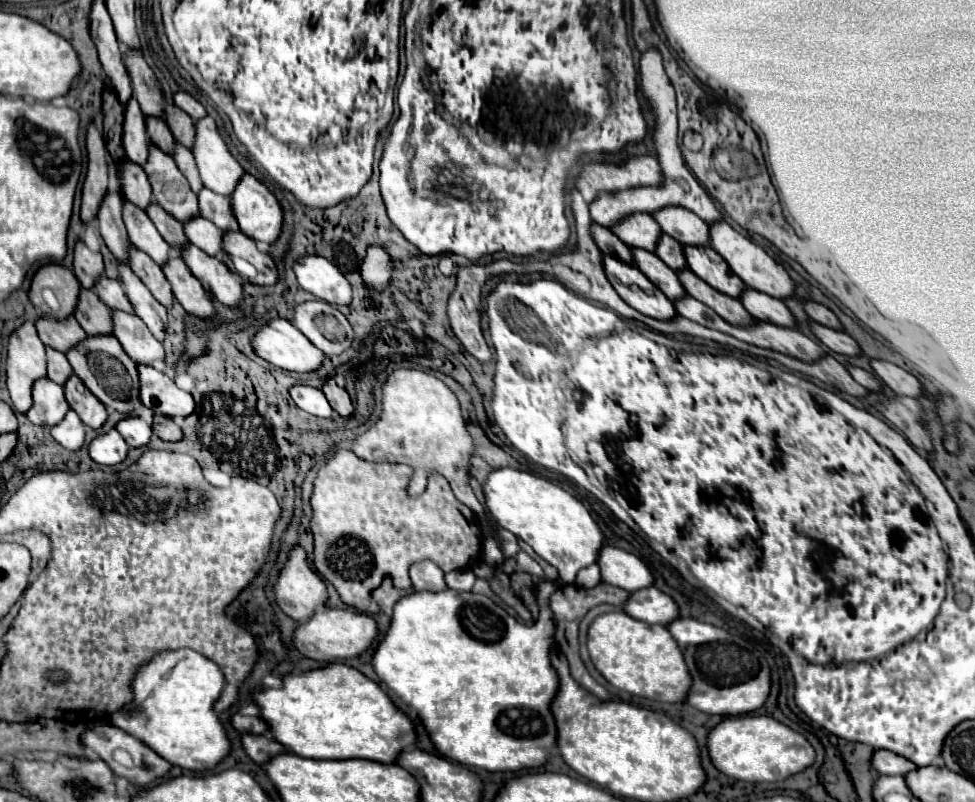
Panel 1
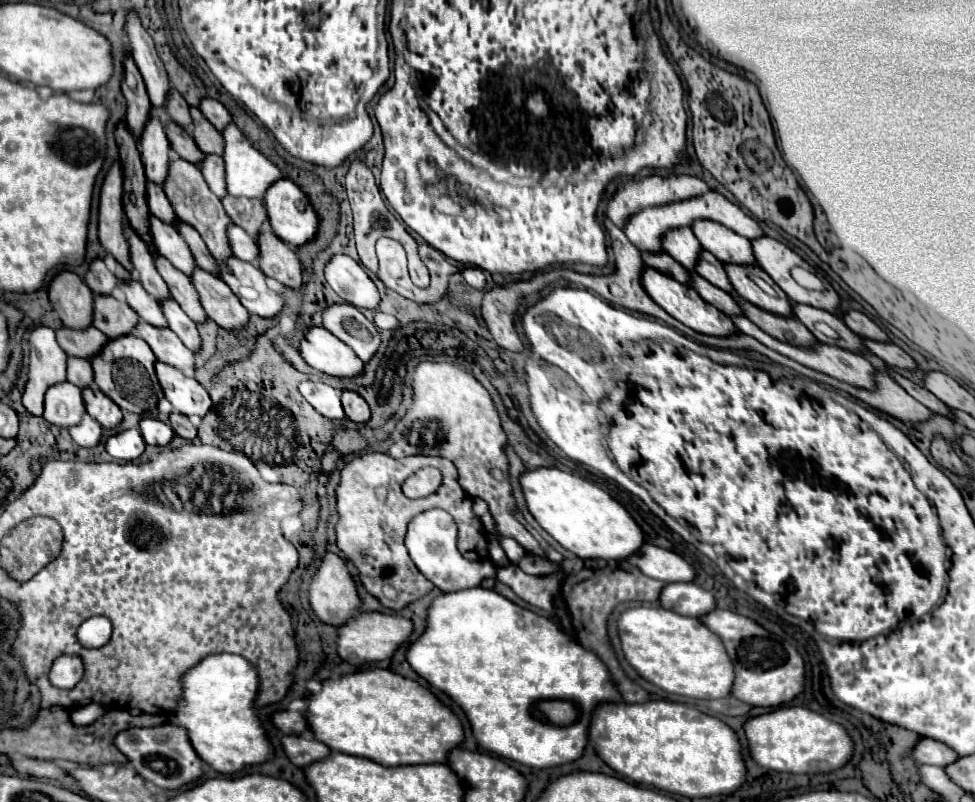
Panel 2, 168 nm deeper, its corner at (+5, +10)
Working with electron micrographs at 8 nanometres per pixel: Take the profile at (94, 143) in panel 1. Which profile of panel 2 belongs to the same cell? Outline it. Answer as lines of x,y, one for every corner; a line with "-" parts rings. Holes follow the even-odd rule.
112,161
102,187
100,187
100,201
98,201
98,239
102,247
114,255
128,271
128,245
122,231
122,169
116,161

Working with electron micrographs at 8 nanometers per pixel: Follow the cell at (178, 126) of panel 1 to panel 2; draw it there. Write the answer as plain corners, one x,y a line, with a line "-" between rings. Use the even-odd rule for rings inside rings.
190,107
190,115
192,115
190,135
192,139
196,139
198,149
204,153
222,153
222,147
220,147
222,135
218,133
218,129
214,129
214,125
204,119
198,107

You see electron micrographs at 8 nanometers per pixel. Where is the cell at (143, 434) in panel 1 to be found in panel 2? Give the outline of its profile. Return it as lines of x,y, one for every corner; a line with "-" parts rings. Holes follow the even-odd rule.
142,417
138,423
138,429
148,445
166,445
174,437
174,431
170,425
150,417

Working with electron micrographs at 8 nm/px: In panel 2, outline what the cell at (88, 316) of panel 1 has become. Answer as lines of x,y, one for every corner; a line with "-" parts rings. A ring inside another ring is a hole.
94,295
94,317
92,325
100,329
106,337
122,337
134,331
138,323
138,315
124,305
122,301
114,299
112,295

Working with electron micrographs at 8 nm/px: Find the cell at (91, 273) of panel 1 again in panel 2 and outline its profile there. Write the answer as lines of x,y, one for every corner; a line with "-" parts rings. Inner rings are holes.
100,257
90,261
90,267
84,275
84,281
94,293
104,293
104,295
110,295
118,283
116,277
110,273
110,269
104,265
104,261

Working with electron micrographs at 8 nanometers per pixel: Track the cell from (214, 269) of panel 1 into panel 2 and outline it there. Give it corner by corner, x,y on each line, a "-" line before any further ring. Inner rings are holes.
228,257
218,263
218,277
232,289
232,293
236,293
250,313
274,317
282,311
282,297
266,287
264,273
256,265

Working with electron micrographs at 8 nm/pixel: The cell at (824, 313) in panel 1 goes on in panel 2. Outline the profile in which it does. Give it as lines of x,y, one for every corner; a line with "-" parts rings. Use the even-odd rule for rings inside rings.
842,311
842,321
860,337
866,339
874,339
874,341
888,341
888,335
884,329
880,329
872,319
868,319
864,313
860,311

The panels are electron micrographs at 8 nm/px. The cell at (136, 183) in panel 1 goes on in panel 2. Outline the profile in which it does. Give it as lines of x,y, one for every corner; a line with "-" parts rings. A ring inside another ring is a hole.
146,181
146,203
150,213
154,213
158,219
166,223
174,223
178,217
174,215
164,191
160,185
152,185
152,181

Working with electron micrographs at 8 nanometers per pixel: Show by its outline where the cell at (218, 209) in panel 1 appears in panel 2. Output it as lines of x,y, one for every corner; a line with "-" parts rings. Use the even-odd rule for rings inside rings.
226,195
220,199
220,203
224,205
224,211
228,211
228,217
252,237
256,237
260,225
266,223
266,211
260,199

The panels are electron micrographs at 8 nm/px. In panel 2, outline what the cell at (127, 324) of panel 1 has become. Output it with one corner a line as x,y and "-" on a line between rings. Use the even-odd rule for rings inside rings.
140,321
140,325
136,325
136,333
150,345
158,361
175,367
185,376
194,376
196,367
192,351
184,347
170,329
156,329
154,325

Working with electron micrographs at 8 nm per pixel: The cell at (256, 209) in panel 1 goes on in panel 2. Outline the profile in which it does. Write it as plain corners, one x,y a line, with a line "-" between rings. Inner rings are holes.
288,179
274,181
262,197
272,231
290,247
298,247
316,235
316,213
300,209
302,199
304,193

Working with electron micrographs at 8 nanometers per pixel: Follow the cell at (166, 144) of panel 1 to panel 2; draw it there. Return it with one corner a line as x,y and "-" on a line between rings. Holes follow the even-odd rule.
168,121
164,123
164,129
168,133
168,141
172,145
172,149
186,161
190,163
200,163
200,157
202,157
202,151
196,147
196,143
192,141
192,137
188,135
188,131
180,125
176,125
174,121

